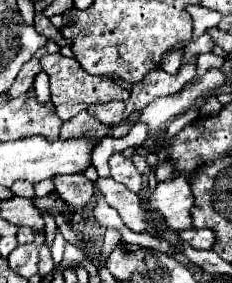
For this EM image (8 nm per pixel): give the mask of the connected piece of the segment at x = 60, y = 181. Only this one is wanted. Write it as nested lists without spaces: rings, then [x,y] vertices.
[[[59,175],[55,179],[55,191],[73,209],[85,207],[93,199],[93,183],[83,175]]]

